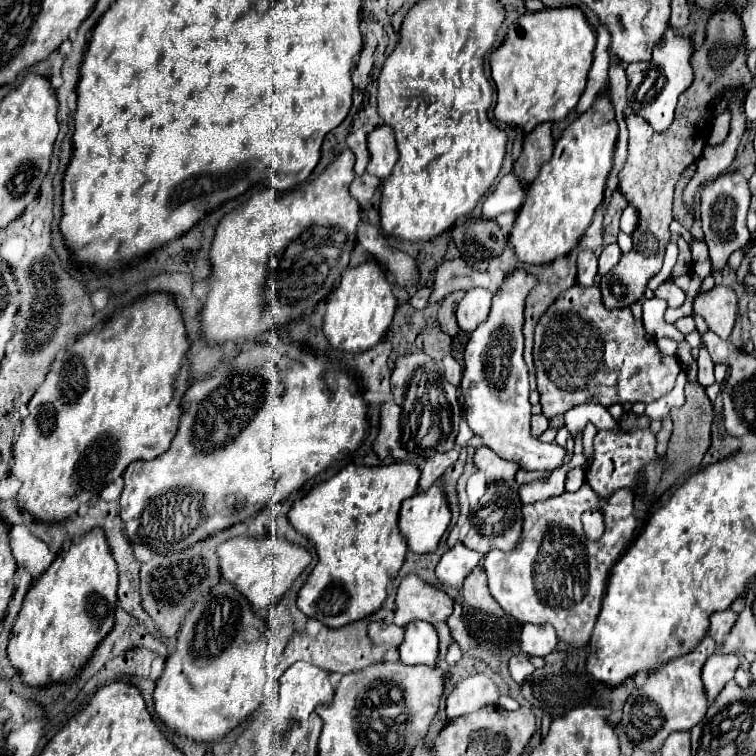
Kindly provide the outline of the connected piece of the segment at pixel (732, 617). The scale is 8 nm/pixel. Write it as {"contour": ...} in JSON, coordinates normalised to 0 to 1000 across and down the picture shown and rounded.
{"contour":[[[967,806],[959,808],[948,808],[940,813],[940,827],[938,827],[938,840],[946,845],[948,853],[956,851],[959,840],[967,835],[970,824],[975,821],[975,811],[970,811]]]}

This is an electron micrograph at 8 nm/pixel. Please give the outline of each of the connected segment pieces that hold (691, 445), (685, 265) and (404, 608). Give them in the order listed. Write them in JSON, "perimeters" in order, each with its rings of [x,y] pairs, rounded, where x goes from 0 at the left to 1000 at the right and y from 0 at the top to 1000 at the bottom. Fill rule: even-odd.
{"perimeters":[[[[925,504],[911,507],[906,512],[906,533],[901,538],[888,541],[888,552],[890,552],[890,575],[885,583],[885,594],[882,594],[882,623],[877,628],[874,642],[869,644],[869,657],[877,655],[901,628],[906,628],[906,623],[917,626],[922,623],[930,602],[935,599],[935,594],[940,591],[940,562],[943,562],[943,536],[933,520],[933,512],[927,512]]],[[[898,313],[898,343],[896,351],[890,353],[890,364],[911,364],[914,361],[914,332],[911,324],[903,313]]],[[[546,758],[530,769],[522,798],[520,824],[533,829],[552,819],[578,827],[591,821],[591,816],[599,811],[599,792]]]]}

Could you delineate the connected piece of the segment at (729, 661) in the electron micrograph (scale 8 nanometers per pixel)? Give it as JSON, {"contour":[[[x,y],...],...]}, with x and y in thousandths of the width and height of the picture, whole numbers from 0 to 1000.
{"contour":[[[948,861],[938,866],[938,872],[930,880],[930,903],[938,927],[943,927],[951,919],[954,909],[959,909],[959,903],[970,898],[975,882],[978,882],[978,869],[972,864],[956,866]]]}

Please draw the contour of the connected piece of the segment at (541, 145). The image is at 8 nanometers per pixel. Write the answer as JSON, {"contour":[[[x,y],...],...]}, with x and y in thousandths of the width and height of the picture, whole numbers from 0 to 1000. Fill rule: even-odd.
{"contour":[[[729,163],[710,165],[702,176],[694,179],[692,202],[679,218],[679,229],[684,237],[689,237],[692,245],[700,245],[718,216],[724,216],[731,205],[731,179],[729,179]]]}

